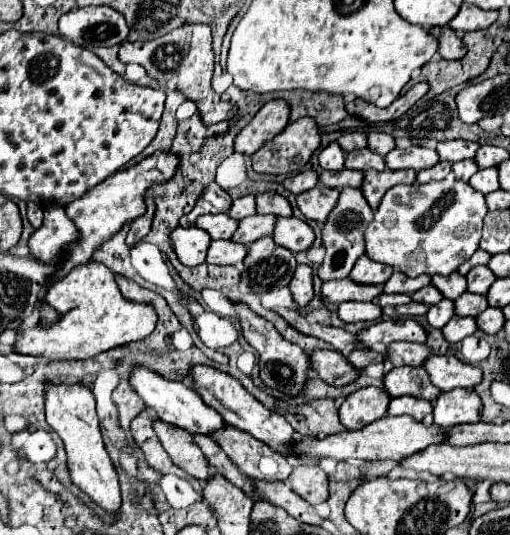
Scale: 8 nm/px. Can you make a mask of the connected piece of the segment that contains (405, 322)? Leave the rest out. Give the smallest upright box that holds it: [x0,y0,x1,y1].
[359,318,427,350]

